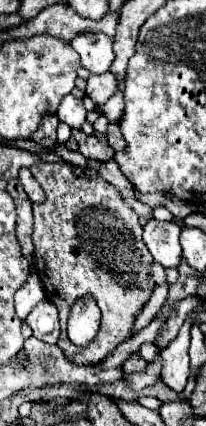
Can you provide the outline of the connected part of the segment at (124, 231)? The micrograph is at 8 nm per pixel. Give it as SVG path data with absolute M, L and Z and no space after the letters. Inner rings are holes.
M38 162L36 166L30 168L30 172L34 174L34 178L40 182L40 186L46 192L46 200L40 204L34 204L34 234L32 234L34 246L36 246L34 266L42 280L46 298L60 312L62 332L58 338L58 346L62 348L66 360L70 360L72 364L96 366L102 360L106 360L106 356L112 350L116 350L132 334L136 318L140 316L142 308L146 306L146 302L150 300L150 296L156 288L156 282L152 280L154 258L142 240L142 226L138 222L136 212L124 204L122 196L118 194L118 190L112 184L108 184L100 176L96 176L96 178L76 176L72 172L72 168L64 162ZM82 296L92 296L96 300L98 308L102 310L100 332L98 332L96 340L84 348L74 346L66 336L66 320L68 320L70 308Z

